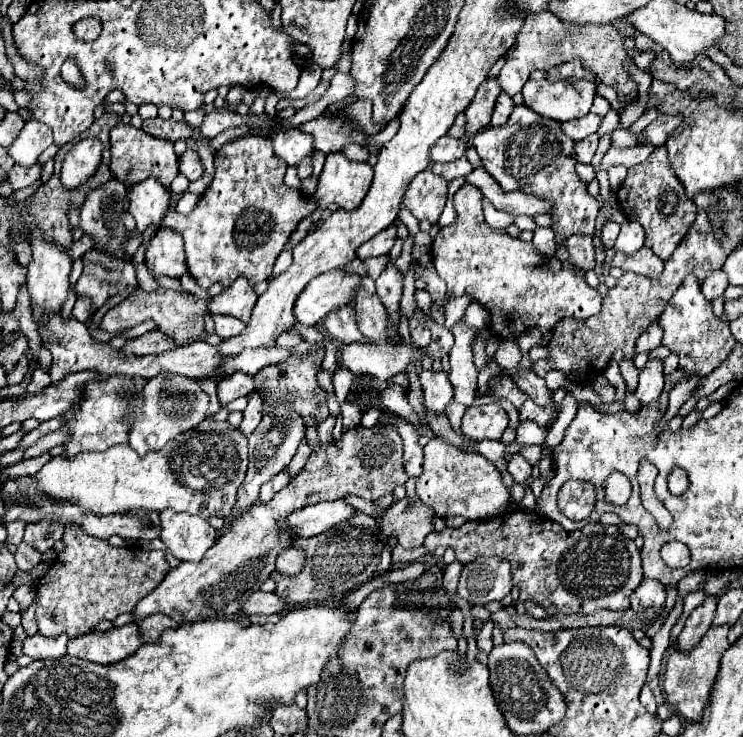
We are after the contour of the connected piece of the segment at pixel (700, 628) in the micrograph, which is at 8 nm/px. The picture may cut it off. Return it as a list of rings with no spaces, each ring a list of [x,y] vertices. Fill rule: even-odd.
[[[709,595],[685,621],[683,631],[677,637],[677,645],[681,651],[689,651],[693,649],[693,645],[697,645],[701,641],[701,637],[707,633],[707,629],[713,623],[715,617],[715,609],[717,609],[717,601],[719,595]]]

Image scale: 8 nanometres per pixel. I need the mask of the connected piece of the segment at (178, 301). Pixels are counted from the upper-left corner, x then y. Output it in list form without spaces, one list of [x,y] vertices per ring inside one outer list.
[[[139,289],[139,293],[135,293],[135,297],[125,297],[117,307],[107,311],[99,323],[99,329],[117,333],[123,329],[131,329],[147,319],[155,319],[159,331],[171,335],[177,345],[187,345],[191,341],[201,341],[201,335],[205,331],[203,315],[209,313],[207,301],[209,299],[199,299],[195,295],[183,295],[183,293],[177,293],[171,289],[159,289],[155,293],[147,293],[147,291]]]

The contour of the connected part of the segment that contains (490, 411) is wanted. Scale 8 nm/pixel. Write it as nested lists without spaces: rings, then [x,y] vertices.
[[[489,403],[489,405],[473,405],[465,411],[463,415],[463,423],[461,423],[461,431],[473,439],[473,441],[481,441],[481,439],[501,439],[505,427],[507,427],[507,413],[501,405],[497,403]]]

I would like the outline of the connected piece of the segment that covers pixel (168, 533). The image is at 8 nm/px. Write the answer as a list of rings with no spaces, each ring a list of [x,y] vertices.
[[[165,509],[161,513],[161,527],[163,527],[161,541],[179,561],[199,561],[217,539],[217,531],[207,521],[203,521],[203,517],[195,517],[189,513],[177,513],[173,509]]]

